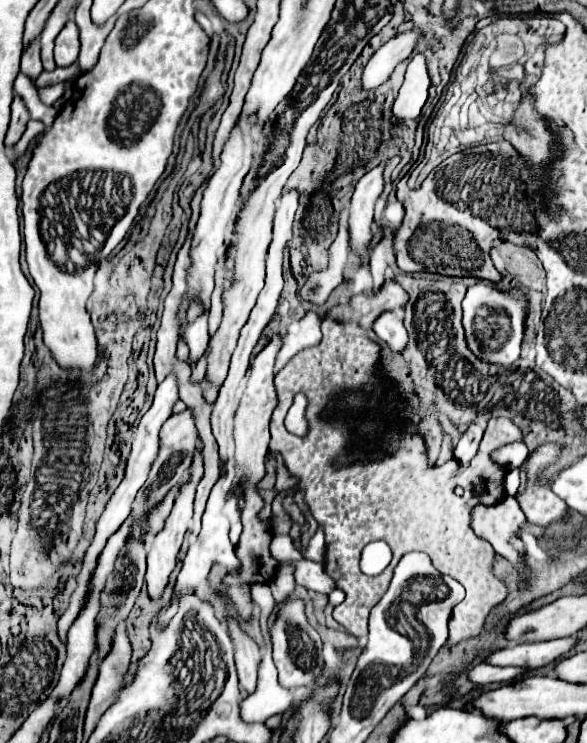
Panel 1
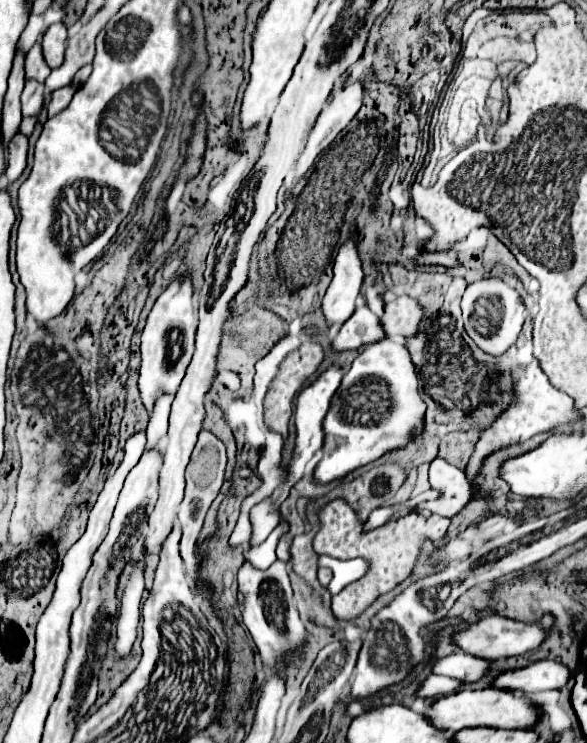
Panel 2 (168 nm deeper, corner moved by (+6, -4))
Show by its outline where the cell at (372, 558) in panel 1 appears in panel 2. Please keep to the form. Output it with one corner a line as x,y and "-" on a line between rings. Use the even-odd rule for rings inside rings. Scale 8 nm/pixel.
321,555
318,561
319,567
329,567
333,571
333,579
329,581
327,589
331,595
337,595
345,585
353,583
355,579
363,577
363,573
367,571
367,561
365,559
333,559
327,555

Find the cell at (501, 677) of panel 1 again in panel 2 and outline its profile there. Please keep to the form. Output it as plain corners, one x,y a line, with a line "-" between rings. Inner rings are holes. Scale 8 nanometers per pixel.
429,675
421,687
415,691
415,697
421,697
421,699
429,699
429,697
441,697
441,695
447,695
447,693
453,693
459,689
459,681
457,679
449,679
449,677
443,677
443,675

